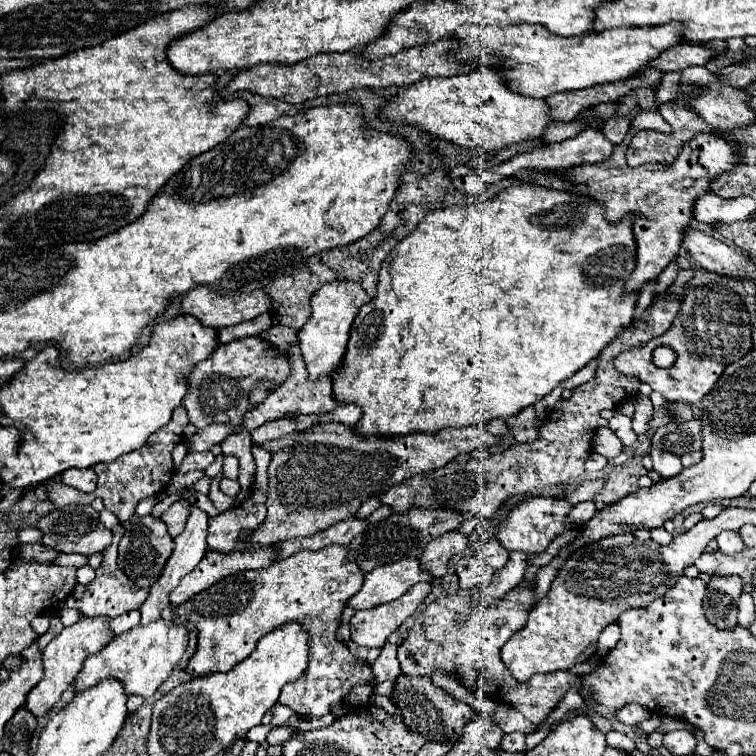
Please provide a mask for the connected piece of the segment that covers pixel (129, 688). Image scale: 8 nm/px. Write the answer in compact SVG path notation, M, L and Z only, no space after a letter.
M157 620L147 626L135 626L129 632L117 636L101 652L89 656L83 662L83 668L75 678L75 694L97 686L105 678L115 678L123 682L127 696L135 694L151 698L155 690L169 678L171 670L181 660L185 648L187 648L187 630L175 622L165 624L165 620Z

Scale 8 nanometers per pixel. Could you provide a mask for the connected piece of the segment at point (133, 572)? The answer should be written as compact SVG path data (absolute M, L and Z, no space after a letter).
M133 516L121 524L125 528L125 534L119 542L119 560L117 566L141 588L153 586L153 582L161 576L161 570L165 566L165 558L169 558L169 550L173 550L173 538L165 530L165 522L161 522L155 516Z

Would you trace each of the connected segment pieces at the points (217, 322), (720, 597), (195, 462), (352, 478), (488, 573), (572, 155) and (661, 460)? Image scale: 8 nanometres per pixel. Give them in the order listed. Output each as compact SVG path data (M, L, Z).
M207 286L193 288L181 302L183 314L195 316L203 326L225 328L269 312L269 296L263 290L219 294Z
M713 576L707 584L707 594L703 598L705 618L721 628L731 630L737 626L737 598L743 592L743 582L739 576Z
M189 450L177 470L179 470L181 474L187 474L187 472L191 472L191 470L205 470L213 460L215 460L213 452L191 452L191 450Z
M319 422L297 434L291 448L273 452L269 464L267 518L251 534L239 536L235 552L271 546L287 538L313 536L351 518L365 500L383 494L389 486L401 484L403 480L427 470L443 468L459 454L471 454L481 446L497 444L501 444L499 436L473 426L441 430L441 434L433 436L413 432L397 438L361 438L351 430L351 426Z
M461 558L455 564L455 572L459 576L461 588L473 588L473 586L487 586L493 576L493 568L487 562L481 562L481 558Z
M585 128L581 130L575 138L569 138L569 140L563 140L559 144L549 144L545 148L535 148L535 150L529 150L529 152L523 152L523 154L517 154L513 156L511 160L495 166L495 172L501 174L501 176L515 176L519 170L525 170L525 168L533 168L533 170L561 170L561 168L573 168L573 166L579 166L579 164L593 164L593 162L601 162L605 160L609 154L613 152L613 146L609 150L607 146L607 138L603 136L601 130L595 130L595 128Z
M651 446L649 450L649 456L653 460L653 470L661 476L661 478L671 478L671 476L677 476L683 466L681 466L681 460L669 452L663 452L655 446Z

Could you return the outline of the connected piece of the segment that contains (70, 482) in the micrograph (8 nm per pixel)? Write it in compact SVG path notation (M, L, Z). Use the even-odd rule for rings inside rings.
M71 468L61 474L61 482L65 482L71 488L77 488L81 492L93 492L95 490L95 472L93 468Z

